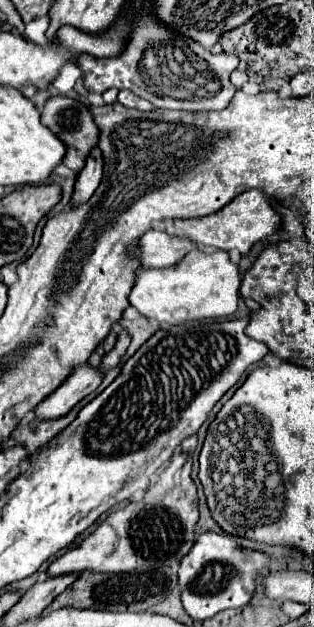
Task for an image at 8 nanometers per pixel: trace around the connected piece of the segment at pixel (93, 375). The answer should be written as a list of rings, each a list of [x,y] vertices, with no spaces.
[[[81,364],[81,368],[75,368],[67,376],[67,380],[35,408],[35,414],[47,420],[65,416],[81,398],[97,390],[101,380],[103,380],[103,372],[99,368],[91,364]]]

